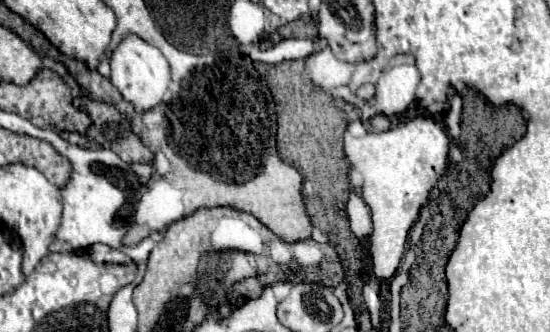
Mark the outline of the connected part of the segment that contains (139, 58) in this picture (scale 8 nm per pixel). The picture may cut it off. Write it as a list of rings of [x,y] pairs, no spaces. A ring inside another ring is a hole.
[[[127,34],[111,54],[111,82],[139,112],[149,110],[157,106],[167,92],[167,86],[171,82],[169,62],[159,48],[147,44],[137,34]]]

